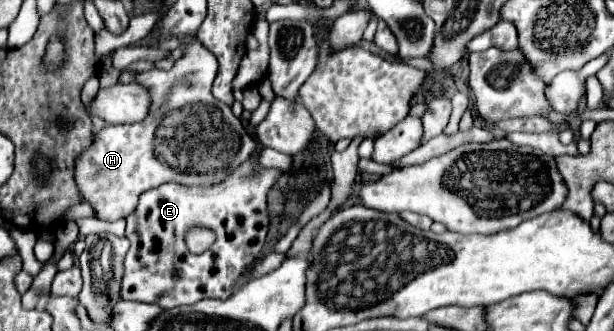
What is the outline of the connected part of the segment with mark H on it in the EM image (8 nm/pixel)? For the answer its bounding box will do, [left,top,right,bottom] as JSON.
[76,37,258,221]

